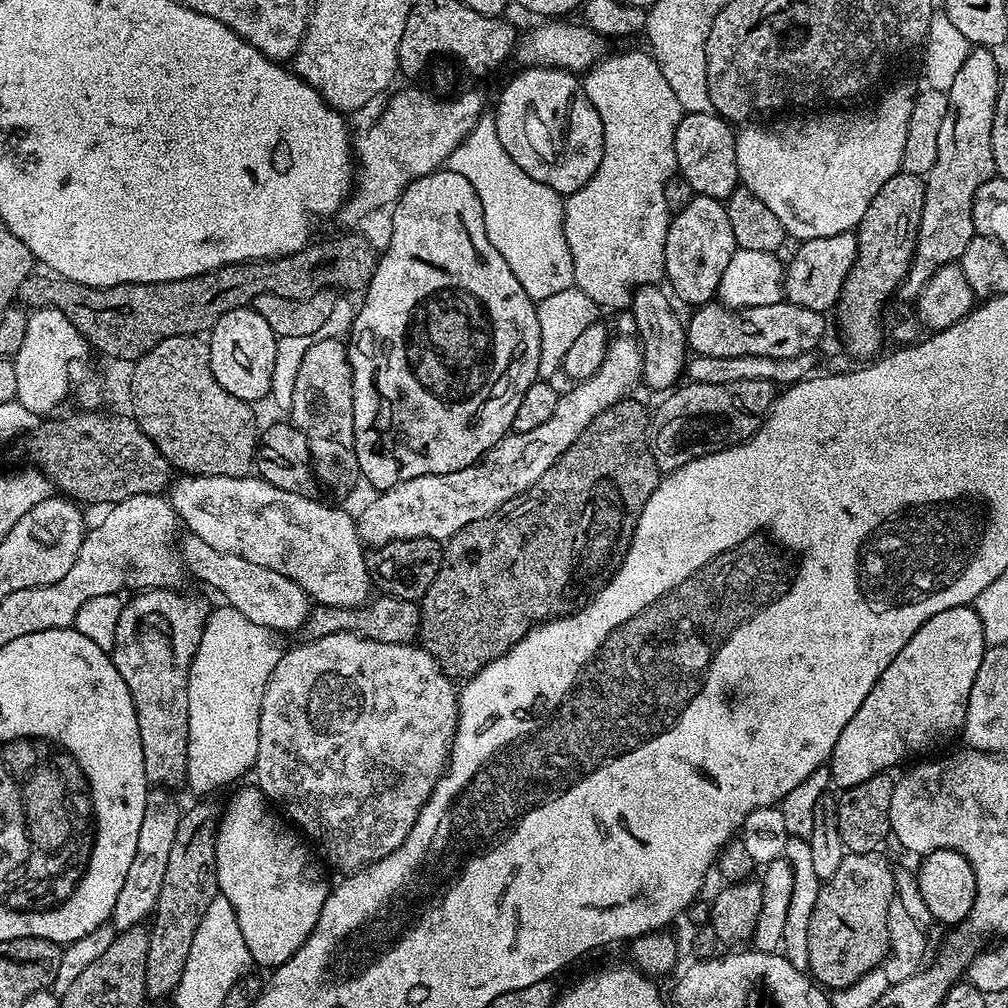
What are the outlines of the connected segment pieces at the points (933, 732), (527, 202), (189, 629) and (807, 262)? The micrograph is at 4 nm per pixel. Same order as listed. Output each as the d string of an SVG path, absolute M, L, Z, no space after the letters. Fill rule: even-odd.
M967 604L954 606L950 610L942 610L942 614L934 614L934 618L930 618L930 622L923 624L918 630L918 634L914 634L914 638L910 638L910 642L906 642L906 646L902 646L902 650L898 650L898 658L894 658L894 662L890 662L890 666L886 666L886 670L882 670L882 678L878 678L878 682L874 682L874 690L870 690L870 694L866 694L866 702L862 702L862 706L858 706L858 714L854 714L854 718L850 718L850 722L846 722L842 734L838 734L838 742L834 742L834 750L830 761L832 780L837 784L837 789L843 790L858 786L858 782L866 782L866 778L874 778L874 774L879 772L888 772L892 770L895 764L900 764L903 760L909 759L908 761L911 761L916 758L911 758L911 756L916 756L919 752L928 752L931 748L936 748L939 744L954 739L955 736L957 739L961 735L964 719L966 718L970 686L974 686L974 678L978 675L978 666L982 666L985 647L986 641L982 630L982 622L978 618L975 607Z
M485 114L476 119L474 130L450 154L447 171L462 174L478 194L482 202L482 214L486 222L486 234L506 258L506 266L514 270L514 278L522 282L522 290L534 301L545 300L556 294L556 288L548 288L548 222L552 220L554 190L526 174L502 150L498 142L496 117Z
M175 588L137 591L133 595L136 597L123 605L110 651L134 702L146 778L149 785L167 790L176 790L187 778L188 679L210 611L209 605L184 591Z
M855 231L834 234L830 238L814 238L799 245L796 257L787 261L784 270L784 295L787 303L806 306L806 310L831 313L837 307L840 291L854 266L856 257Z

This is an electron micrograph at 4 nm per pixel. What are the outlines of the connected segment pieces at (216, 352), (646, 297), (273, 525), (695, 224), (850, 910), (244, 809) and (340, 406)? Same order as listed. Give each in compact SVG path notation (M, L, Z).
M250 306L222 314L206 340L210 350L210 366L218 386L222 386L226 394L234 394L234 398L249 402L267 397L271 390L277 339L266 318Z
M660 286L637 288L632 293L630 315L636 319L637 334L635 335L638 337L640 350L644 354L643 383L645 385L648 383L652 388L671 389L677 383L674 374L678 374L678 360L687 361L690 349L685 321L682 316L680 320L679 314L672 309L673 301L669 293L663 287L661 288Z
M180 474L171 481L166 492L179 523L189 533L202 538L215 550L236 554L239 558L278 570L298 586L317 605L325 608L359 608L369 599L374 585L366 559L366 550L356 533L356 520L340 508L319 504L312 496L287 493L272 486L256 474L247 476L189 476Z
M693 195L690 206L675 213L668 221L664 276L671 295L691 306L709 303L716 296L718 282L722 282L722 274L736 250L727 207L709 196Z
M883 851L874 852L848 852L842 858L842 864L836 870L834 876L829 880L823 881L820 886L820 893L816 903L814 903L813 913L810 914L809 926L809 962L807 971L811 973L817 984L825 986L830 990L839 990L841 988L849 988L854 982L858 982L858 978L862 978L868 972L875 972L881 967L880 964L884 960L884 955L890 952L890 937L888 935L888 915L890 914L890 906L896 899L896 873L893 865L888 865L888 860L883 856Z
M255 786L240 788L229 798L228 805L226 803L223 805L220 813L220 822L216 826L216 886L219 895L224 896L226 902L230 902L230 906L234 906L234 914L236 915L236 921L238 922L238 930L242 930L242 942L246 942L246 950L250 950L250 958L252 959L253 965L258 966L258 964L261 964L265 970L271 970L278 966L282 966L294 955L294 953L296 953L298 946L302 946L306 942L306 938L310 938L314 926L318 926L318 914L322 914L322 906L328 897L330 884L327 884L327 882L324 881L325 869L321 867L319 863L316 865L315 862L312 861L311 851L313 852L313 849L309 847L309 845L305 843L305 841L301 839L301 837L297 835L297 833L293 831L293 829L289 827L289 825L285 823L275 811L273 811L270 807L270 801L268 797L264 795L262 789Z
M317 339L308 348L294 381L291 406L288 409L291 424L309 442L310 461L315 479L321 485L340 492L358 480L360 469L354 450L353 382L347 345L341 339Z

